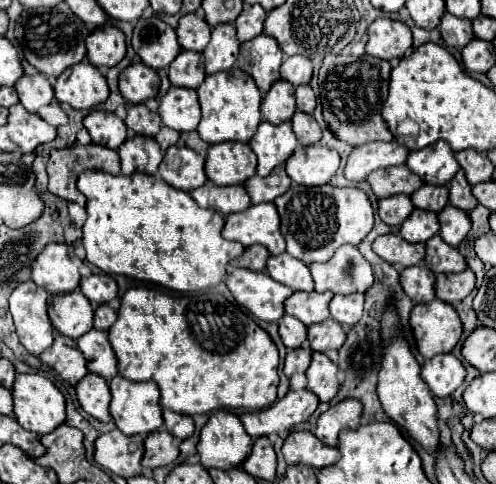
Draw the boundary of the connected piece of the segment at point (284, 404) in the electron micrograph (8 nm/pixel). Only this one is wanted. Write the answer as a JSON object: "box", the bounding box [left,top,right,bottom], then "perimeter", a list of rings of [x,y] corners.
{"box":[240,390,318,438],"perimeter":[[[288,390],[286,396],[274,402],[270,408],[258,412],[246,412],[240,416],[246,432],[252,438],[268,436],[272,432],[290,430],[302,422],[306,422],[318,406],[318,396],[310,390]]]}

